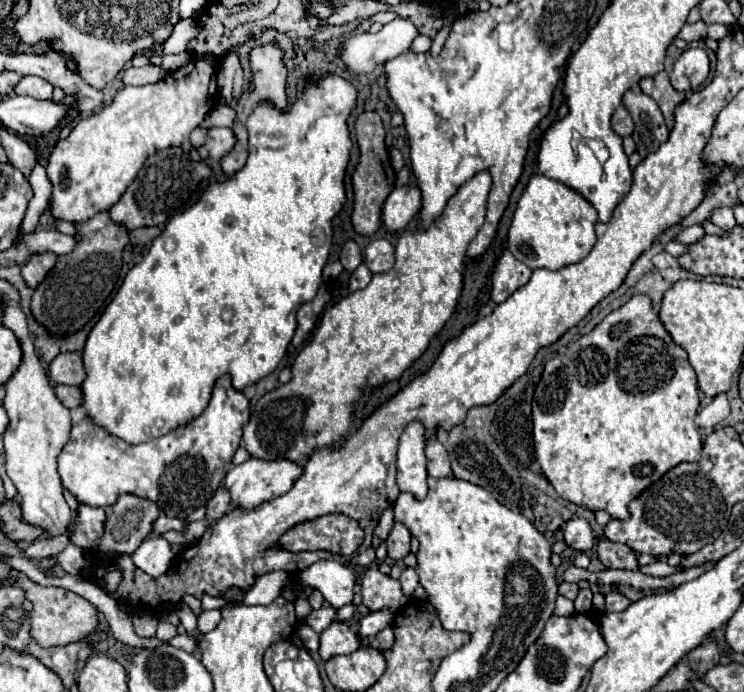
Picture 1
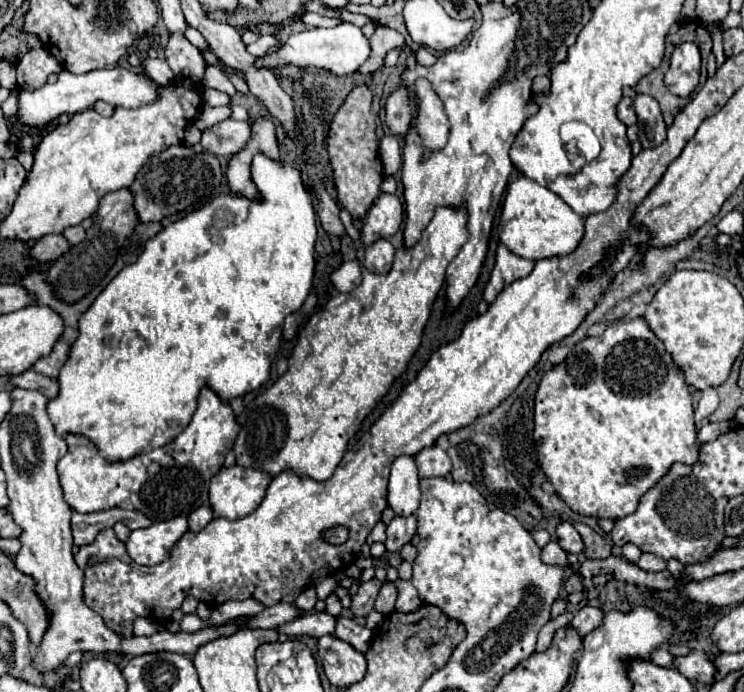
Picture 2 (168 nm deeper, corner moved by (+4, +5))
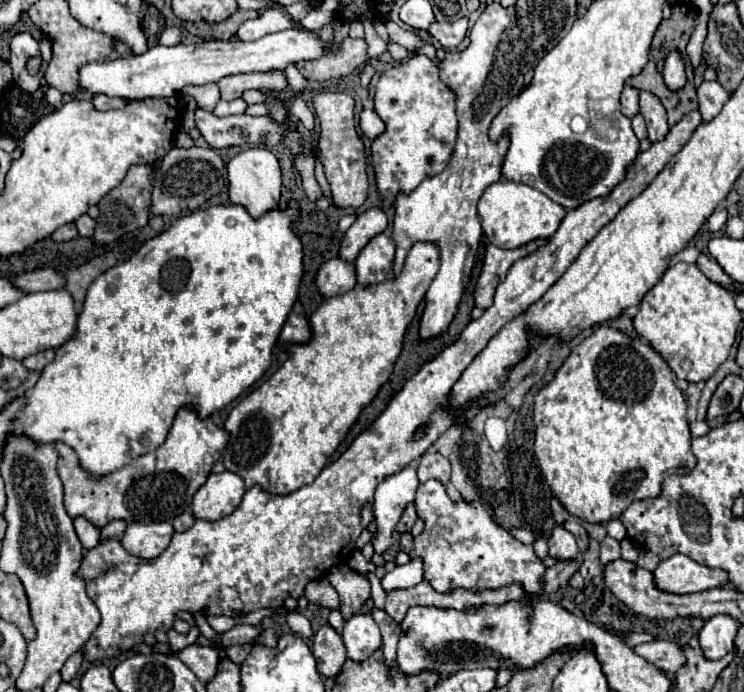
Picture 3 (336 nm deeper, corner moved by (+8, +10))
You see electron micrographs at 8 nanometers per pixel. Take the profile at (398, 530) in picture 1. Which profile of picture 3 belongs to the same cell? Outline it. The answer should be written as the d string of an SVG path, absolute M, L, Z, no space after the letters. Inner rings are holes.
M411 502L411 504L405 508L405 512L403 512L403 516L401 516L399 524L397 524L397 532L399 532L399 534L409 532L409 530L413 528L415 520L417 520L417 512L415 512L415 504Z

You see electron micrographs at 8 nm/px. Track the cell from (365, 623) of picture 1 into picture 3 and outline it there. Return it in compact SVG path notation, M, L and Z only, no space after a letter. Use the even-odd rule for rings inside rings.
M413 560L405 566L395 566L391 572L387 572L381 578L381 586L385 592L389 590L405 590L409 586L415 586L423 580L423 566L421 560Z

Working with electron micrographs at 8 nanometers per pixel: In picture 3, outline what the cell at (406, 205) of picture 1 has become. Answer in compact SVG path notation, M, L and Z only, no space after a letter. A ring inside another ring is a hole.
M369 208L367 212L359 214L353 226L345 232L339 256L347 262L353 262L361 252L361 248L365 248L365 244L373 236L381 234L385 228L387 228L387 214L383 212L383 208Z

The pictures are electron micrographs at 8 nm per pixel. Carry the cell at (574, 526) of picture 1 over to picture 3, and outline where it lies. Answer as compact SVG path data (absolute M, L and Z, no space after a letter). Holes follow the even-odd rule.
M555 526L553 534L549 538L549 554L559 560L573 560L579 556L579 548L575 542L575 536L569 534L563 526Z

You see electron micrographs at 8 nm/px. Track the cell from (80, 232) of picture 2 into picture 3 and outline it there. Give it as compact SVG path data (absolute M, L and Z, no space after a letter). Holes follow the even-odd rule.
M83 214L81 218L75 220L75 226L77 226L79 236L91 236L93 234L93 228L95 228L95 220L89 218L87 214Z

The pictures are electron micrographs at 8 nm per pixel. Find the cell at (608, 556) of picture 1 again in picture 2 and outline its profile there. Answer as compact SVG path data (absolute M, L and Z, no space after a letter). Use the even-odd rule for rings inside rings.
M571 521L573 527L577 529L577 533L581 535L583 539L583 545L585 545L585 555L589 559L605 559L611 555L611 545L599 535L595 533L591 527L587 527L585 523L579 523L579 521Z

